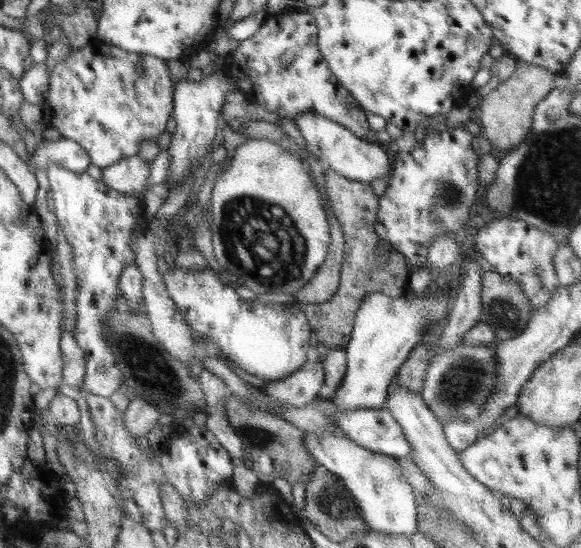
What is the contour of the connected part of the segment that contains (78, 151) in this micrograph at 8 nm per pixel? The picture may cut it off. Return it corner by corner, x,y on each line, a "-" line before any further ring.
61,138
53,142
53,140
45,139
29,153
27,167
33,174
37,168
42,168
47,172
47,167
51,163
57,163
73,172
83,173
91,164
91,159
87,151
73,140

